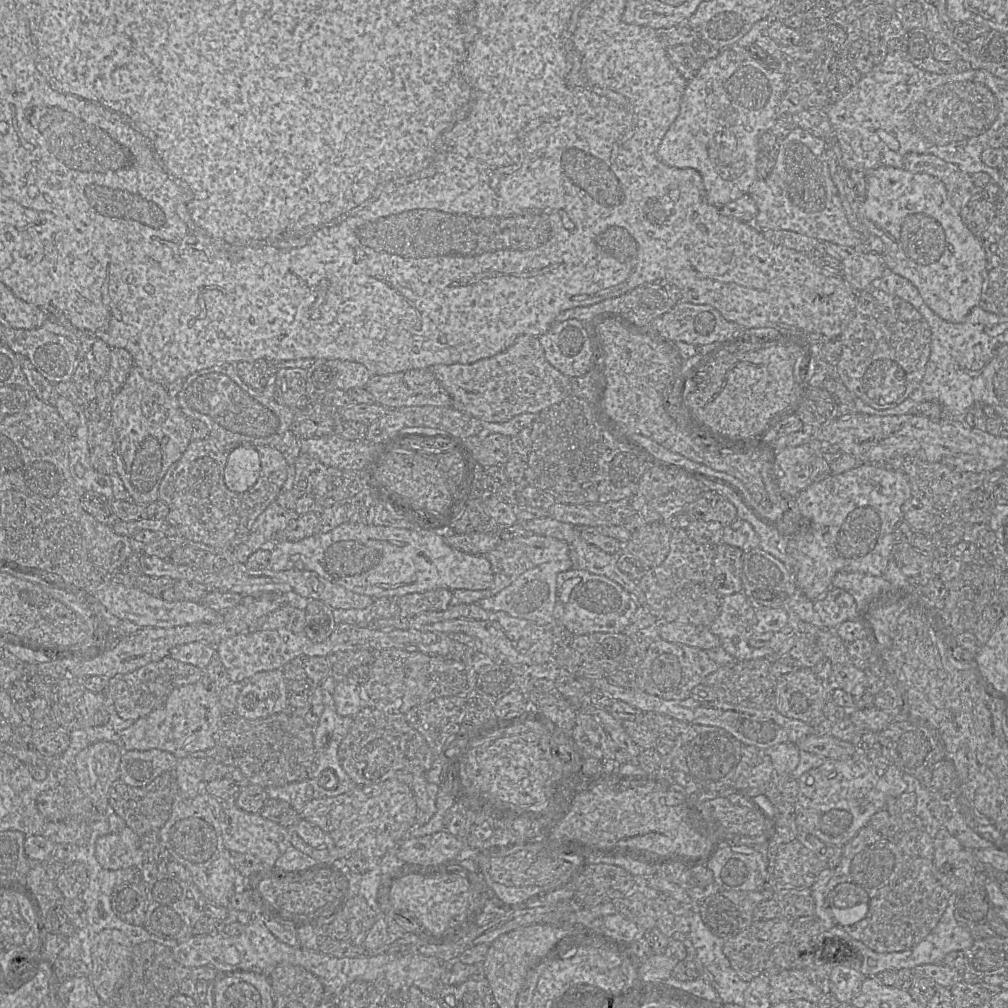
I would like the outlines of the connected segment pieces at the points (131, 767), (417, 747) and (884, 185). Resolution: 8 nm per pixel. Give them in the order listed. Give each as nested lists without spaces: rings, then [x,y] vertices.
[[[159,749],[123,750],[119,781],[132,787],[144,787],[162,773],[173,771],[178,761],[173,754]]]
[[[371,707],[361,709],[353,717],[353,724],[338,747],[338,759],[342,768],[356,785],[371,785],[389,779],[396,779],[407,785],[417,805],[416,825],[426,824],[435,814],[436,798],[440,786],[426,779],[426,772],[432,766],[434,754],[424,737],[407,723],[405,714],[386,713]]]
[[[882,166],[868,171],[865,179],[867,189],[866,199],[859,206],[859,219],[868,228],[870,233],[879,236],[883,241],[883,257],[886,268],[910,281],[917,288],[925,304],[940,318],[952,323],[962,322],[971,309],[979,305],[983,286],[987,279],[987,260],[979,237],[974,236],[963,224],[959,211],[955,209],[948,198],[943,182],[928,174],[912,173],[904,168],[894,168],[890,166]]]

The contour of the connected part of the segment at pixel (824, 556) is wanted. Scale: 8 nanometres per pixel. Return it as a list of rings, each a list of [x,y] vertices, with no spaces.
[[[859,463],[848,471],[810,483],[801,490],[787,504],[779,522],[772,526],[788,536],[787,553],[794,559],[792,576],[797,589],[811,601],[816,601],[832,587],[832,579],[838,572],[882,576],[891,559],[895,528],[903,520],[903,506],[910,497],[910,484],[903,472],[870,463]]]

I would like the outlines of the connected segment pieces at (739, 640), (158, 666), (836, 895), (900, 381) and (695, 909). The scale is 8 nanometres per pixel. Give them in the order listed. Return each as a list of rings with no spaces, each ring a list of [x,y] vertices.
[[[740,591],[740,592],[736,592],[734,594],[728,595],[728,596],[724,596],[721,598],[721,606],[720,606],[720,613],[717,616],[717,618],[714,620],[714,622],[709,626],[710,631],[718,637],[719,641],[720,641],[720,646],[727,652],[729,653],[731,656],[733,656],[736,660],[752,660],[752,659],[756,659],[756,658],[762,658],[762,659],[768,659],[770,661],[773,661],[777,656],[784,656],[784,655],[776,655],[776,653],[770,649],[770,648],[753,648],[750,647],[748,644],[748,640],[749,638],[754,634],[754,625],[755,625],[755,608],[751,605],[751,603],[749,602],[748,598],[746,597],[746,595]]]
[[[169,656],[150,662],[120,677],[116,685],[114,706],[120,718],[137,720],[159,708],[170,692],[178,686],[196,683],[202,677],[202,669],[177,661]]]
[[[869,825],[862,827],[858,833],[843,846],[843,854],[839,864],[833,868],[833,876],[828,882],[824,891],[826,908],[830,907],[830,912],[839,926],[846,931],[852,938],[862,942],[871,950],[878,953],[901,952],[917,945],[925,938],[937,925],[951,896],[951,892],[945,888],[935,877],[934,864],[934,841],[932,833],[926,830],[913,829],[909,832],[900,832],[894,836],[881,834]]]
[[[870,286],[857,292],[853,316],[838,338],[841,355],[835,366],[837,377],[869,406],[893,408],[922,381],[930,357],[931,332],[921,314],[905,300]]]
[[[692,899],[689,940],[696,949],[695,963],[699,971],[699,978],[710,984],[717,992],[722,1003],[744,1005],[744,991],[748,982],[738,977],[723,953],[724,939],[713,934],[704,924],[699,912],[699,902]]]

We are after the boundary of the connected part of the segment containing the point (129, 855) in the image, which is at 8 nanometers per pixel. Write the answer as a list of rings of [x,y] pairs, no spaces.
[[[125,826],[119,833],[110,832],[96,840],[95,856],[107,870],[126,870],[140,867],[148,855],[140,848],[140,837]]]

